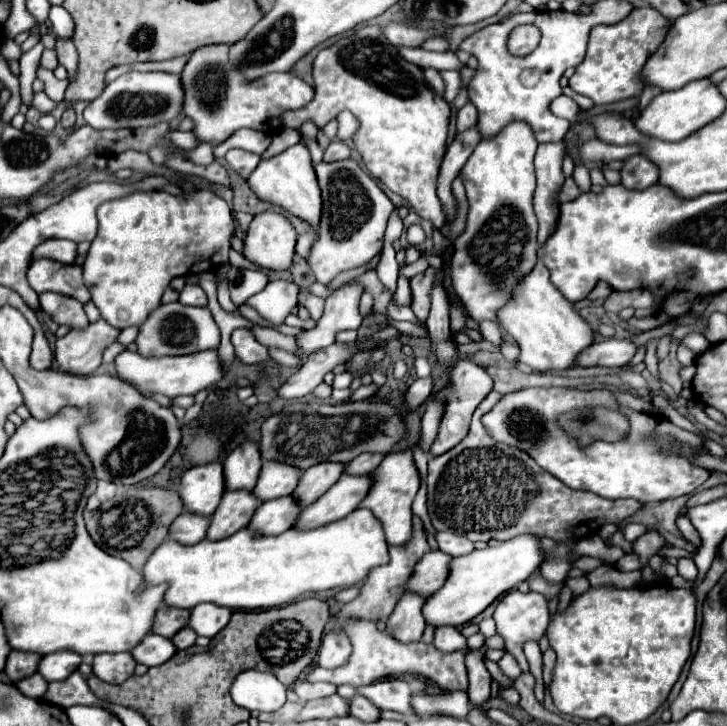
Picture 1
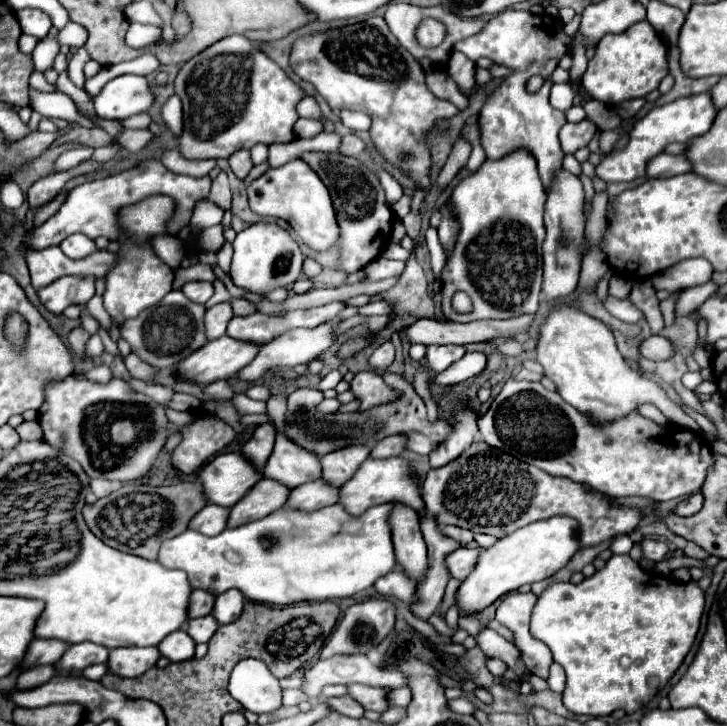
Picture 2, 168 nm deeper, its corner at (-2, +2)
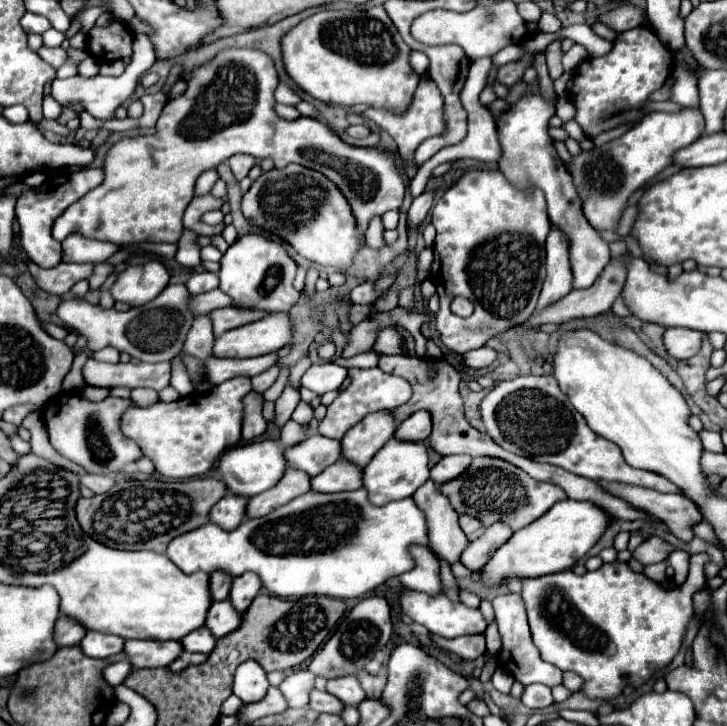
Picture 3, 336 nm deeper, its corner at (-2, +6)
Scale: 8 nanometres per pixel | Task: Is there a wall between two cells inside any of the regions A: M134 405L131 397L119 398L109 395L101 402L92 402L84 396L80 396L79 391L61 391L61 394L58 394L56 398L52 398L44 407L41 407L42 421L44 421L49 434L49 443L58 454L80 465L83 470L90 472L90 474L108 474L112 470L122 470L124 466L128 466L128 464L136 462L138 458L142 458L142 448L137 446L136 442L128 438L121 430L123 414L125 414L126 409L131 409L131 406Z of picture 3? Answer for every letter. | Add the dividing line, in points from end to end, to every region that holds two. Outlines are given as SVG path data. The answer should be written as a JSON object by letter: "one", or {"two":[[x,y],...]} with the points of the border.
{"A":"one"}

